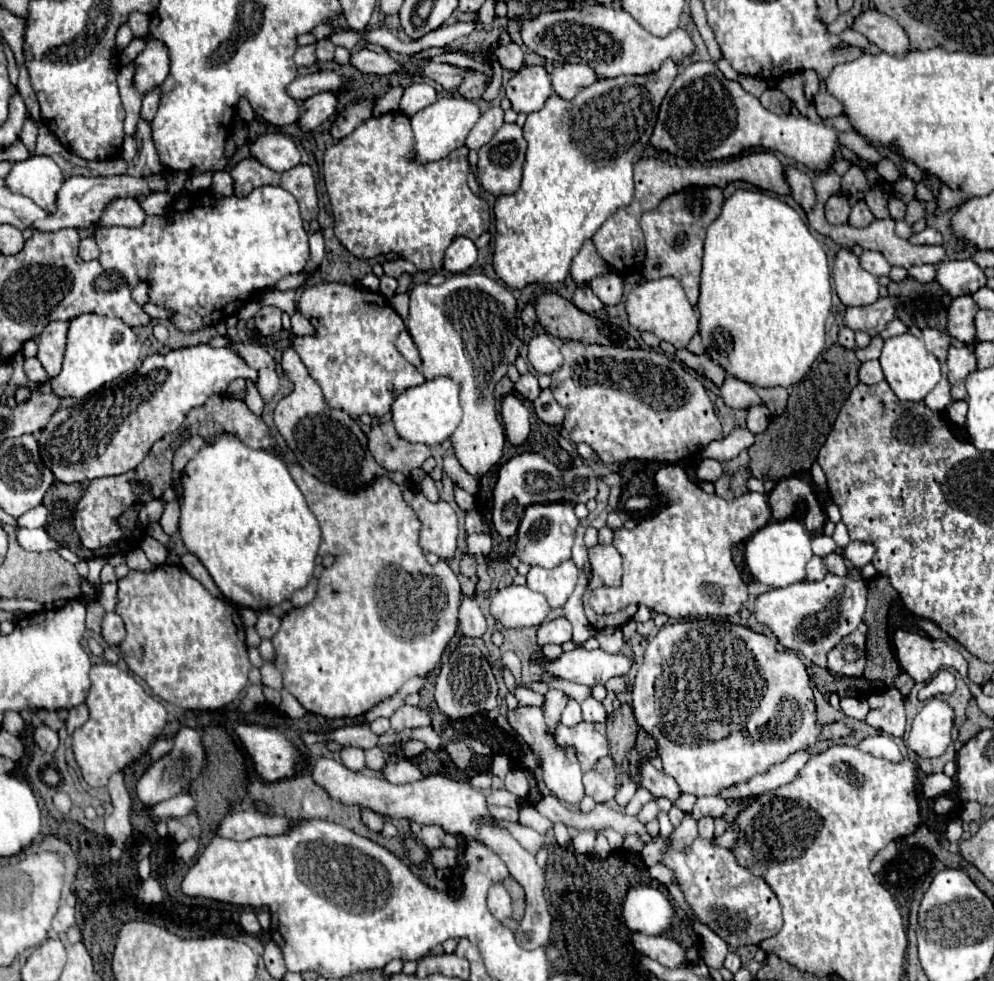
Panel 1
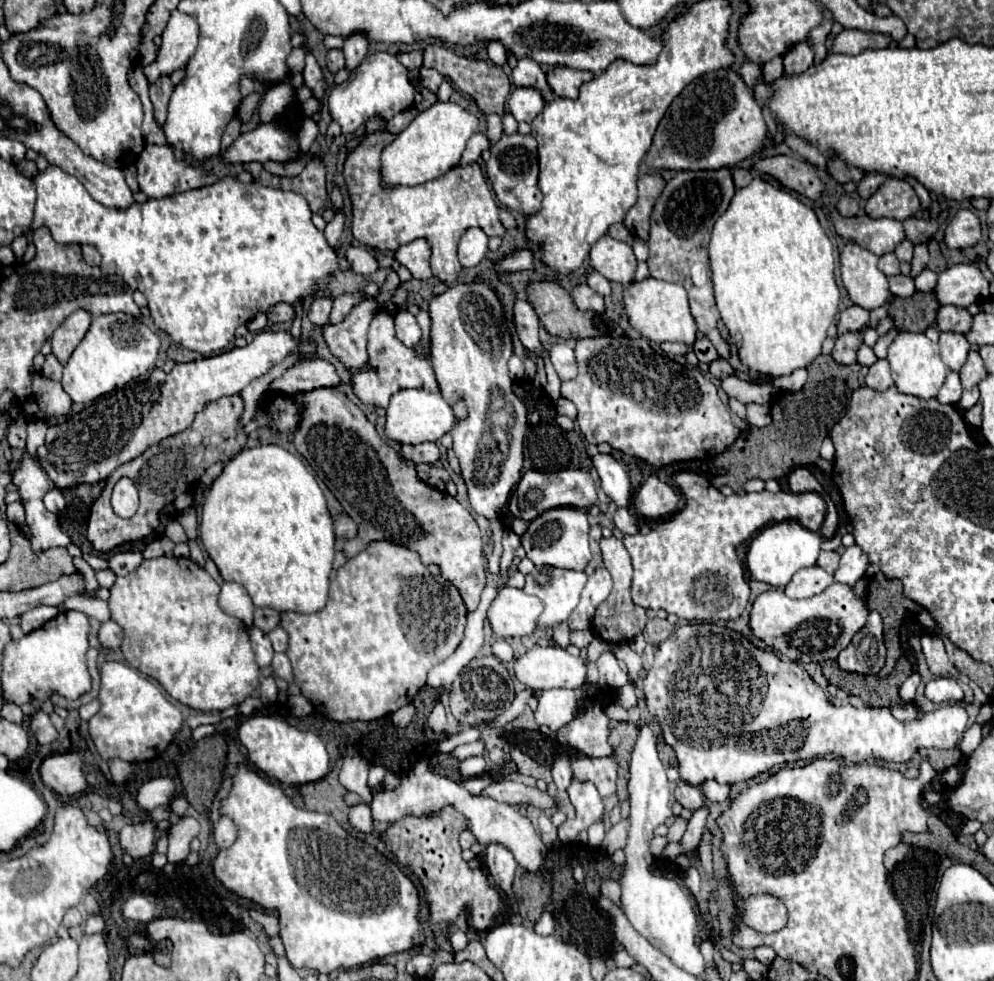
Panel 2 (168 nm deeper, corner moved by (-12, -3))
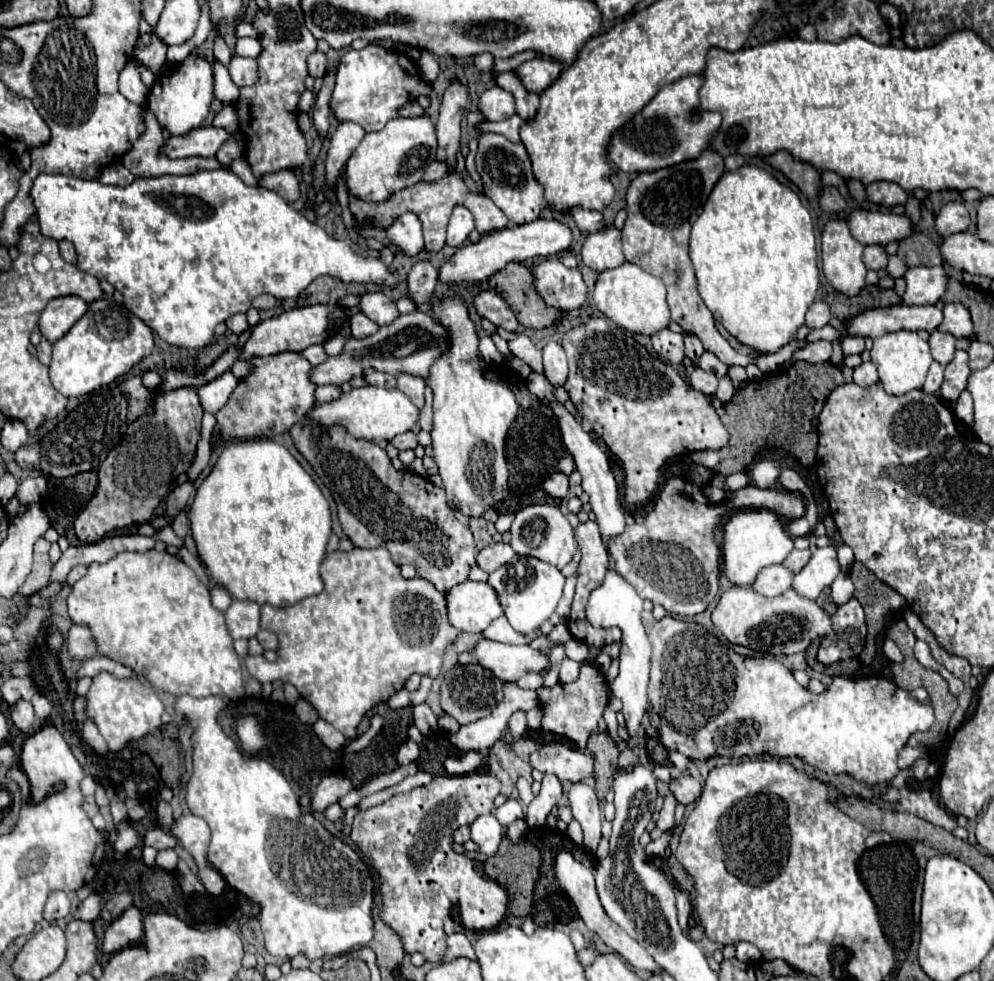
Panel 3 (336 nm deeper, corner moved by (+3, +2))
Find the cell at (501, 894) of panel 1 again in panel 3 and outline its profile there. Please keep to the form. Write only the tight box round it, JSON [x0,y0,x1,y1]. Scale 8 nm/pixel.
[471,814,503,856]

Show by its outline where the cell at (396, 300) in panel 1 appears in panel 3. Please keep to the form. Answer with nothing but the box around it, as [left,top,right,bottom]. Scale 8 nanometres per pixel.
[311,310,451,386]

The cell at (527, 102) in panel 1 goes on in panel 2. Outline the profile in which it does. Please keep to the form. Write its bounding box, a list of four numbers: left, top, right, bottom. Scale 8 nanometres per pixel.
[508,87,546,123]

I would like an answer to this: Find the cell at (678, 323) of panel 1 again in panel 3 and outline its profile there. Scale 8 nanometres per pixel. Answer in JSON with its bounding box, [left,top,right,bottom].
[593,262,671,336]

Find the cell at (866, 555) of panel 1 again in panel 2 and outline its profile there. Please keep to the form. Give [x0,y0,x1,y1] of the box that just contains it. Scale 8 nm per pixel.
[834,545,870,585]

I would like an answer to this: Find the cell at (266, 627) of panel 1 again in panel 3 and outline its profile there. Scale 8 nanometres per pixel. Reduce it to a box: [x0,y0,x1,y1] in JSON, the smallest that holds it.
[257,630,279,650]

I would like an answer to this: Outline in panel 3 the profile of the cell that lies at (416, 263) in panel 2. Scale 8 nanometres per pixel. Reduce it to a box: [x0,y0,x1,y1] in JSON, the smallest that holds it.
[387,212,423,256]

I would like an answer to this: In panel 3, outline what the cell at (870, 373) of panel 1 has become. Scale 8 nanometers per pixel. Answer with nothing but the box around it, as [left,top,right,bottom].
[853,362,879,386]

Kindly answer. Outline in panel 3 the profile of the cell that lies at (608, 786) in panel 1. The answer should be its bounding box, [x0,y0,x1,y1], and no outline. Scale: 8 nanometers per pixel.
[529,742,593,782]

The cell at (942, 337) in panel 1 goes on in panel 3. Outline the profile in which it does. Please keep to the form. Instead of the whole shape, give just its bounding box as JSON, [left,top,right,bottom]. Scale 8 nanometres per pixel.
[929,330,955,366]

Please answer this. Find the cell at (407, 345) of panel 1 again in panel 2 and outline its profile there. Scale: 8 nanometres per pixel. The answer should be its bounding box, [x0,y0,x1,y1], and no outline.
[394,311,422,349]

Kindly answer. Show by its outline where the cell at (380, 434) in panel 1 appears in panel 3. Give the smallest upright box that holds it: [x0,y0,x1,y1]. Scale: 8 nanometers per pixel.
[393,430,417,450]

